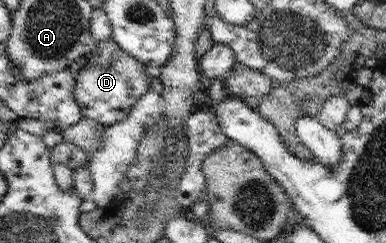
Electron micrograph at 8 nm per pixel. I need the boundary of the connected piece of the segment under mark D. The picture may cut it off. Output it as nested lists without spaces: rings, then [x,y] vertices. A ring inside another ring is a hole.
[[[112,38],[94,41],[88,48],[84,63],[78,72],[73,94],[81,108],[81,114],[105,125],[125,120],[129,116],[129,111],[135,102],[149,92],[152,74],[147,65],[123,51]]]

